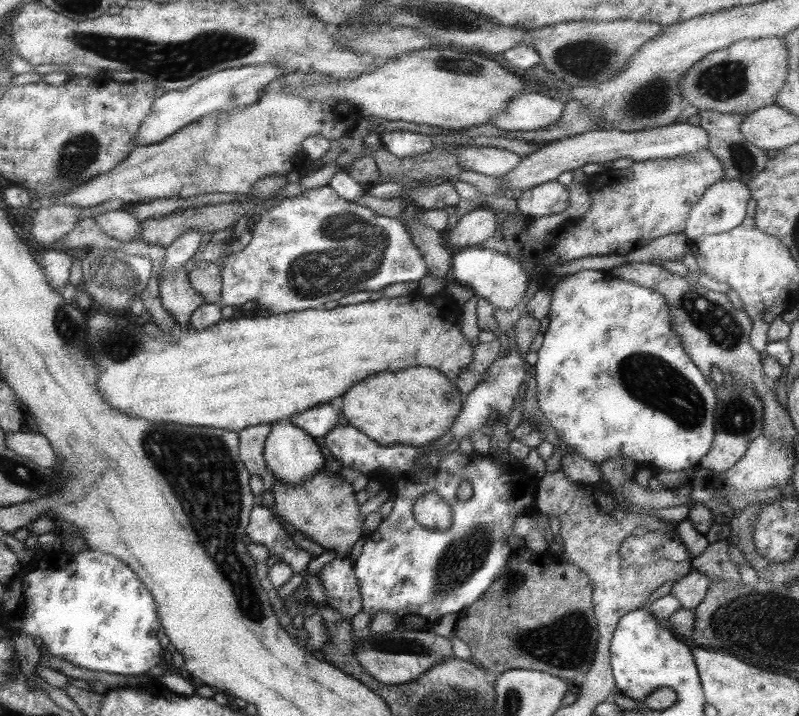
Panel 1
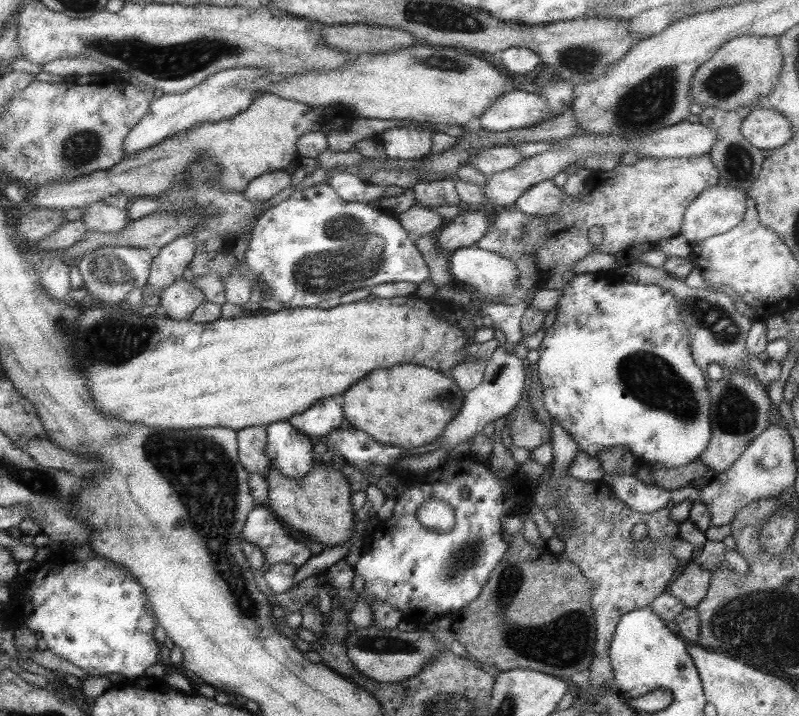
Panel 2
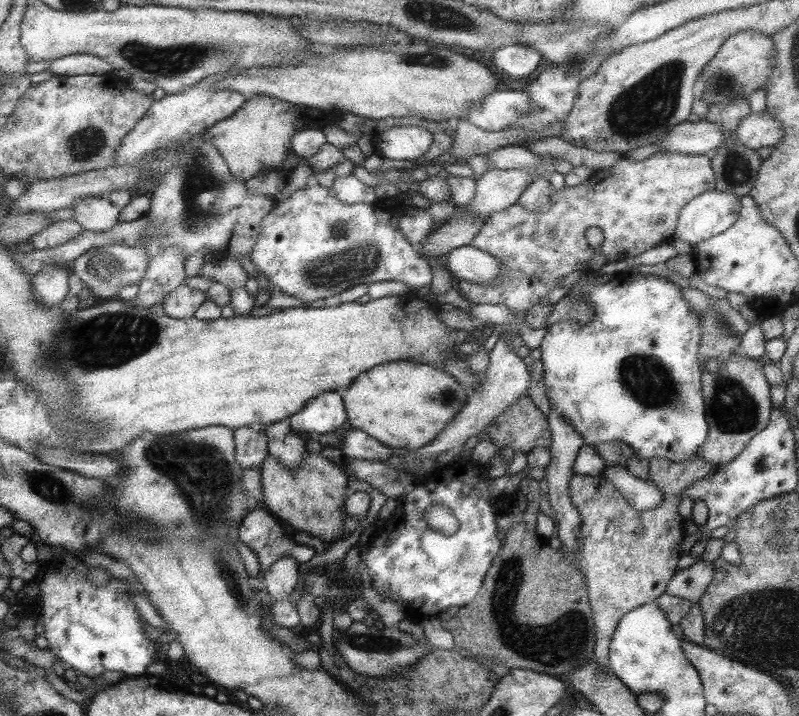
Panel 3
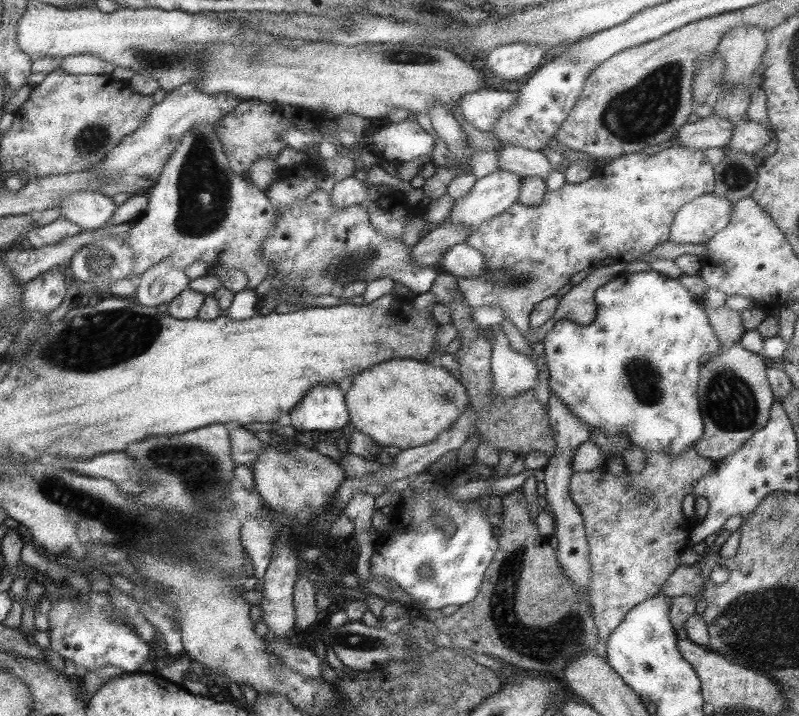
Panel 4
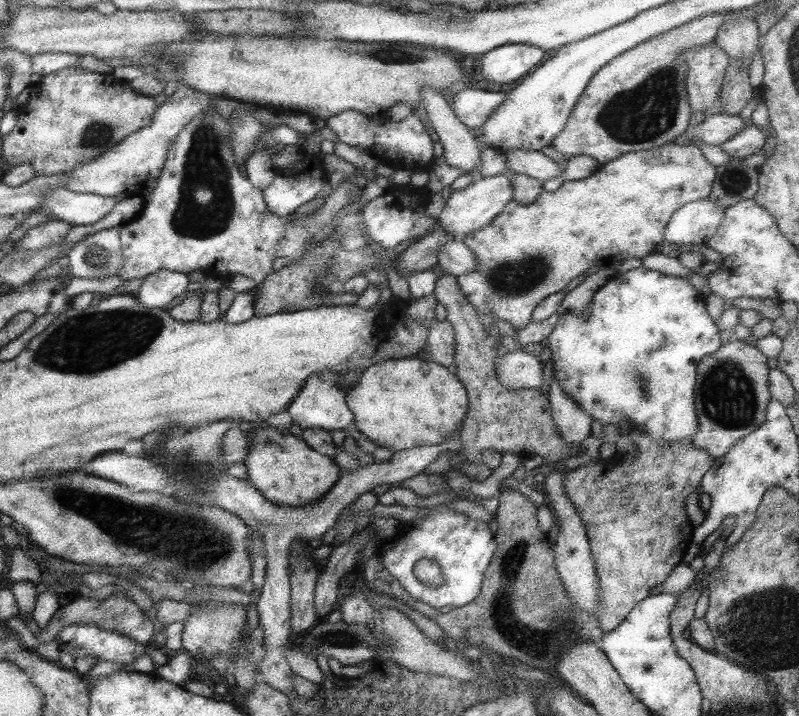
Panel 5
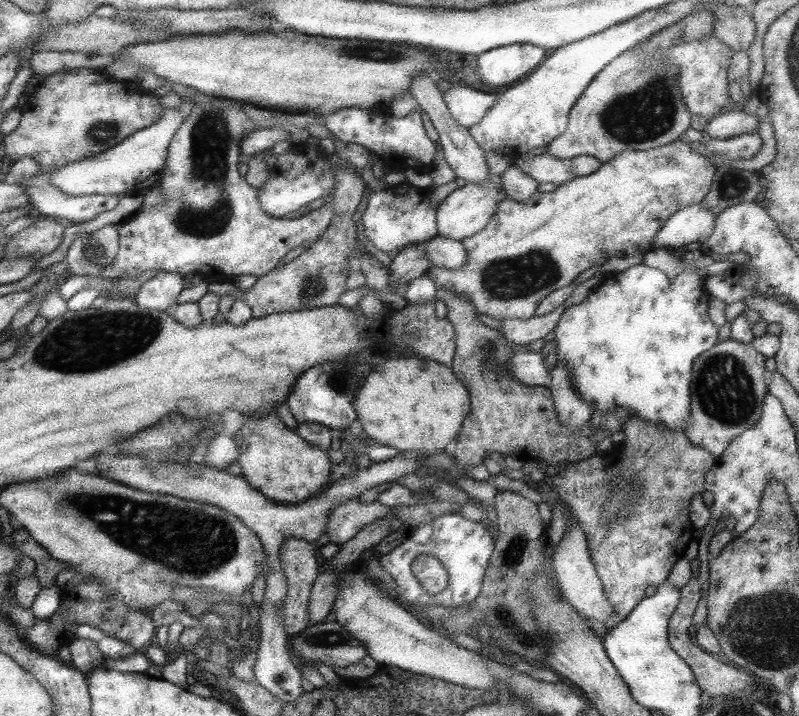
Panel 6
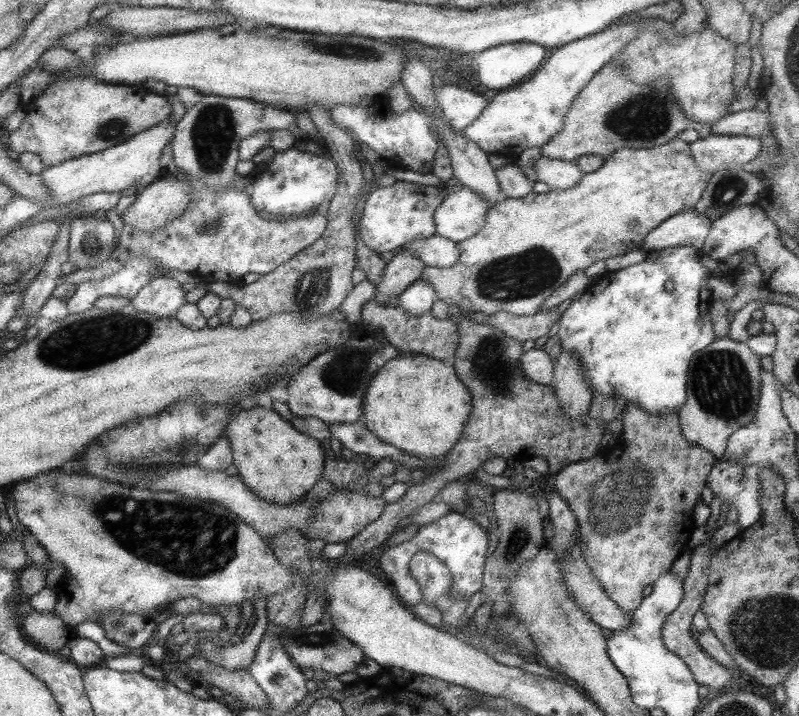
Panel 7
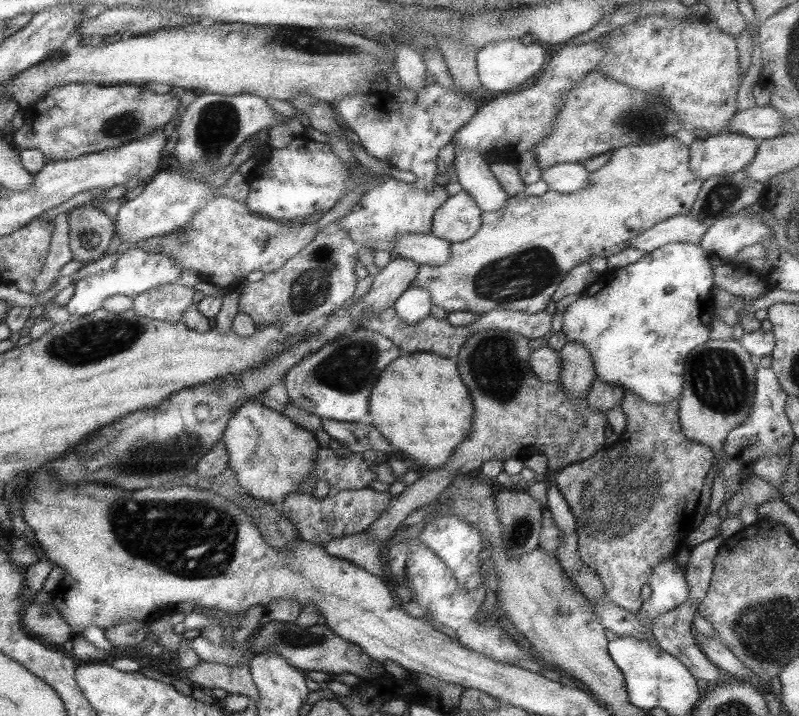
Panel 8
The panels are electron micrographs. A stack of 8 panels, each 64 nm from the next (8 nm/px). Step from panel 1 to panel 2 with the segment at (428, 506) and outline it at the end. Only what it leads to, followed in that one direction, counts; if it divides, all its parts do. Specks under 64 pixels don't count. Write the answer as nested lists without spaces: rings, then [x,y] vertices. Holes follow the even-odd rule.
[[[431,498],[418,508],[417,517],[427,529],[449,533],[455,523],[455,510],[447,502]]]

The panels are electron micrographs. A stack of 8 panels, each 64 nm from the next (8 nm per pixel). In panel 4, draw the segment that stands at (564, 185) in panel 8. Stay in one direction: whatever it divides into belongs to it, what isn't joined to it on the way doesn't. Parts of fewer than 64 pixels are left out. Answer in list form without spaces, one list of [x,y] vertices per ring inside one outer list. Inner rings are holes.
[[[510,146],[501,148],[497,155],[500,168],[519,177],[539,176],[544,179],[554,171],[548,157],[541,151]]]

